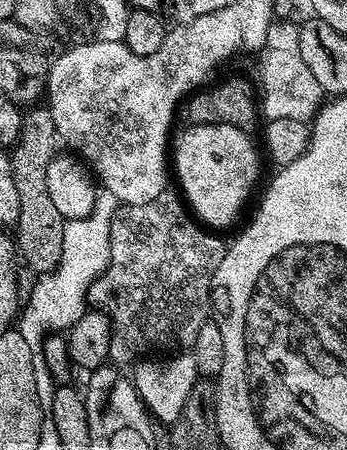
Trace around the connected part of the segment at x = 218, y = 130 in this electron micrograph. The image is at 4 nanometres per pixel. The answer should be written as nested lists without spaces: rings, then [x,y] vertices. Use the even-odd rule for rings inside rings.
[[[187,124],[182,134],[177,134],[172,145],[172,169],[178,172],[182,184],[181,196],[192,210],[193,216],[203,226],[214,231],[222,231],[238,217],[242,204],[250,197],[254,184],[258,181],[258,153],[254,150],[251,134],[231,125],[192,125]]]

